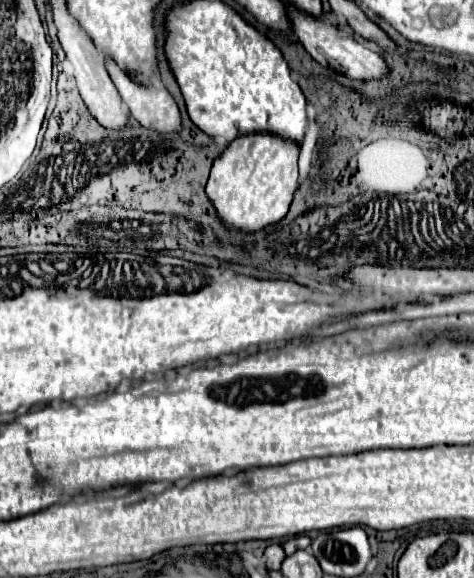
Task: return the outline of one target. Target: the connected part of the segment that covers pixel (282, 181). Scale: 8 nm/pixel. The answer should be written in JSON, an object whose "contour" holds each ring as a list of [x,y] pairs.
{"contour":[[[249,134],[241,136],[235,142],[227,146],[227,150],[213,162],[211,176],[207,182],[207,198],[213,204],[219,222],[227,228],[227,232],[239,232],[239,234],[255,234],[263,228],[279,222],[285,218],[289,204],[293,200],[293,190],[297,188],[297,156],[299,148],[293,142],[285,142],[281,138],[275,138],[271,134]]]}

